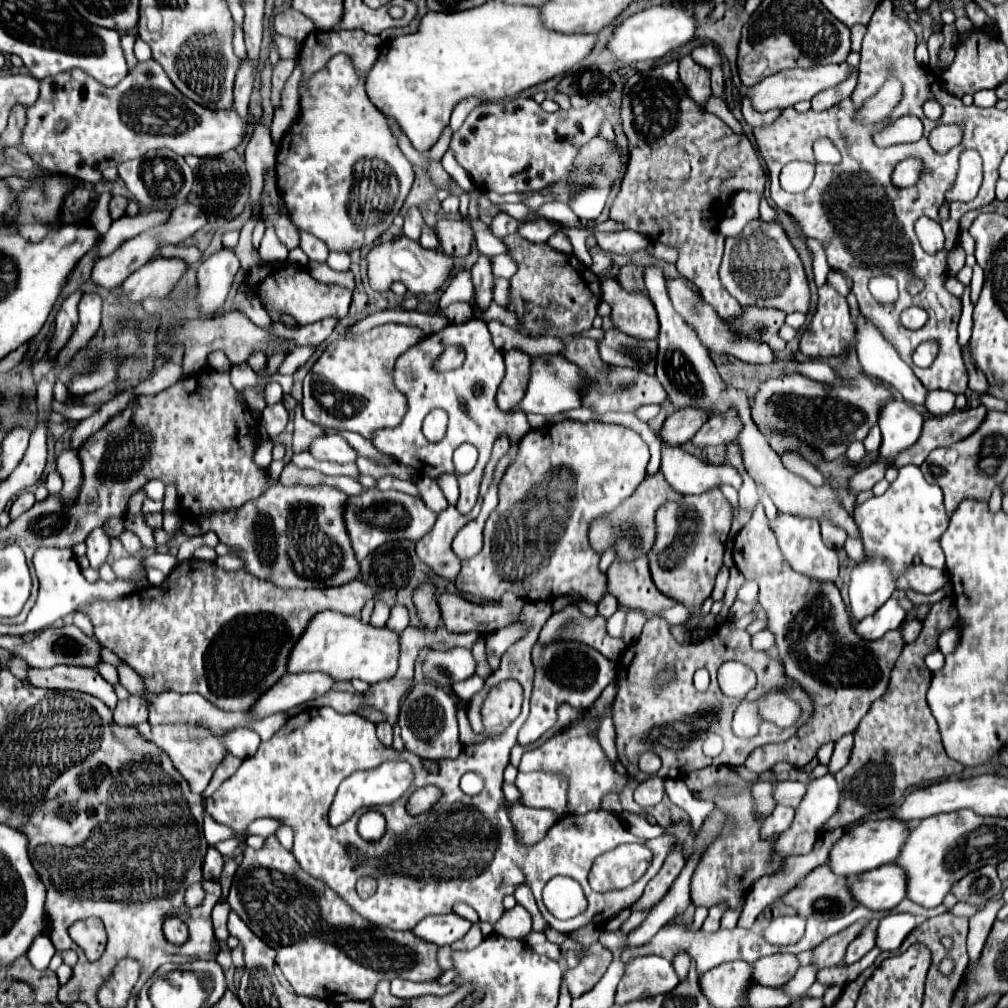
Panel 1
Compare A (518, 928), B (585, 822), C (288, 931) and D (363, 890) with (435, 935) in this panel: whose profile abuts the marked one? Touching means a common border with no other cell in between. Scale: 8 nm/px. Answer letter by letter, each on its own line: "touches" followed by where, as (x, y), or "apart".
A: apart
B: touches (429, 915)
C: touches (424, 939)
D: apart

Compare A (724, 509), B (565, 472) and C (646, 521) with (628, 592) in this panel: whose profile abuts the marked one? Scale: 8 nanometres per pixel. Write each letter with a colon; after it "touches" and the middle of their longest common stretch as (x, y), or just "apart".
A: touches (654, 582)
B: touches (607, 580)
C: touches (630, 560)

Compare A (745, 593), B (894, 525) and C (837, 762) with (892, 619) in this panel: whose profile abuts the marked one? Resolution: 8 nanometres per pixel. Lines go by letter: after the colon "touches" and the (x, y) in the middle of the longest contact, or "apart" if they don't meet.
A: apart
B: touches (877, 609)
C: apart

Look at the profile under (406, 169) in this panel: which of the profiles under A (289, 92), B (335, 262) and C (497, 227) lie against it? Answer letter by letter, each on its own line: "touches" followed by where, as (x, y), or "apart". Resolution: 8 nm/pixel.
A: touches (299, 111)
B: touches (339, 250)
C: apart

